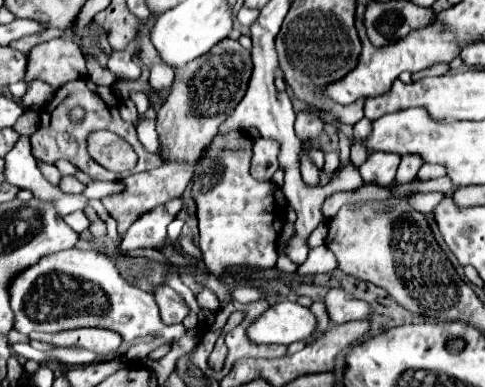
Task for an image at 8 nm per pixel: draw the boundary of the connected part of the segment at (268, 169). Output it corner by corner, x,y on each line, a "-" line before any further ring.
259,137
253,147
253,159
251,159
251,175
255,179
271,179
273,173
279,169
279,143
275,139

